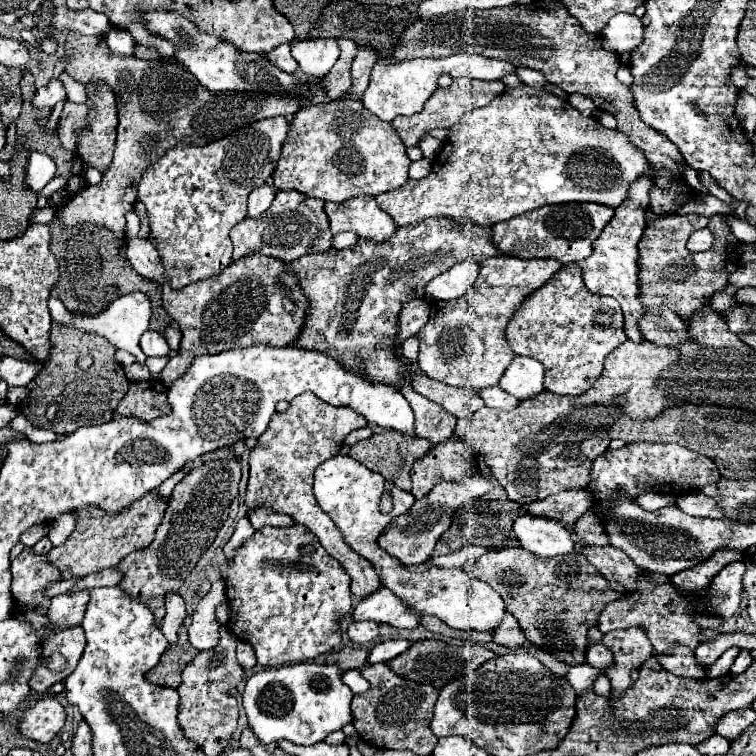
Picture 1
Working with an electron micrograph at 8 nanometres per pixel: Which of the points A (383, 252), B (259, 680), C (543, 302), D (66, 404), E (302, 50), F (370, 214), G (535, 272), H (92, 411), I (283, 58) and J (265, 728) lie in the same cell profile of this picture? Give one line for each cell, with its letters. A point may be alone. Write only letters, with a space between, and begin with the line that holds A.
A
B J
C
D H
E
F
G
I

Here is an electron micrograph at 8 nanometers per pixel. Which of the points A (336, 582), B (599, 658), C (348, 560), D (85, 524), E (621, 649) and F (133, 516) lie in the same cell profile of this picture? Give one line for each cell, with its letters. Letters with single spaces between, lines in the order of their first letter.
A
B
C
D F
E

